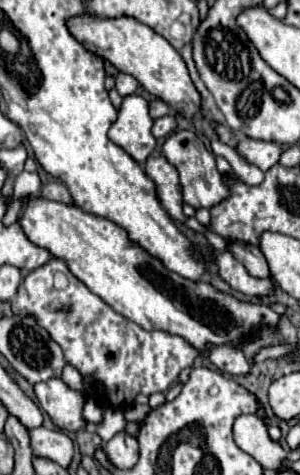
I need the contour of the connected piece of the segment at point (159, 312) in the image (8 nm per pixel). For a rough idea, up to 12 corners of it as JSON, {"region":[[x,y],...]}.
{"region":[[41,196],[19,224],[145,330],[241,346],[267,304],[189,282],[115,222]]}

